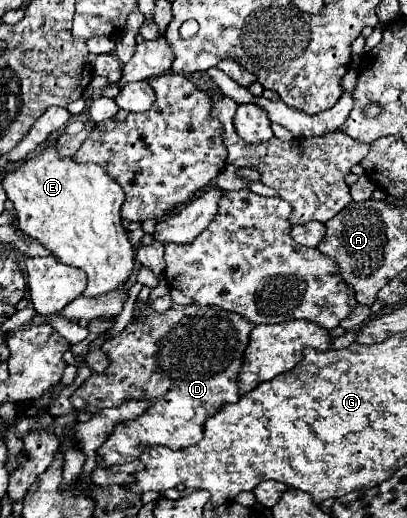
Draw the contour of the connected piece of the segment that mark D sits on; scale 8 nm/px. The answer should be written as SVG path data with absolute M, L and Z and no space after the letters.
M139 304L135 308L133 320L115 336L109 336L101 350L109 356L109 366L105 372L91 372L91 376L73 392L71 402L77 410L99 414L105 408L121 406L127 400L143 400L149 408L135 420L119 422L109 434L105 444L99 446L99 454L105 460L105 466L125 464L133 458L139 458L143 446L167 446L171 450L181 450L197 444L203 438L205 420L215 414L223 404L237 402L237 376L243 364L243 354L249 344L249 334L255 324L247 322L243 316L211 306L179 306L171 304L169 310L157 312L151 304Z

